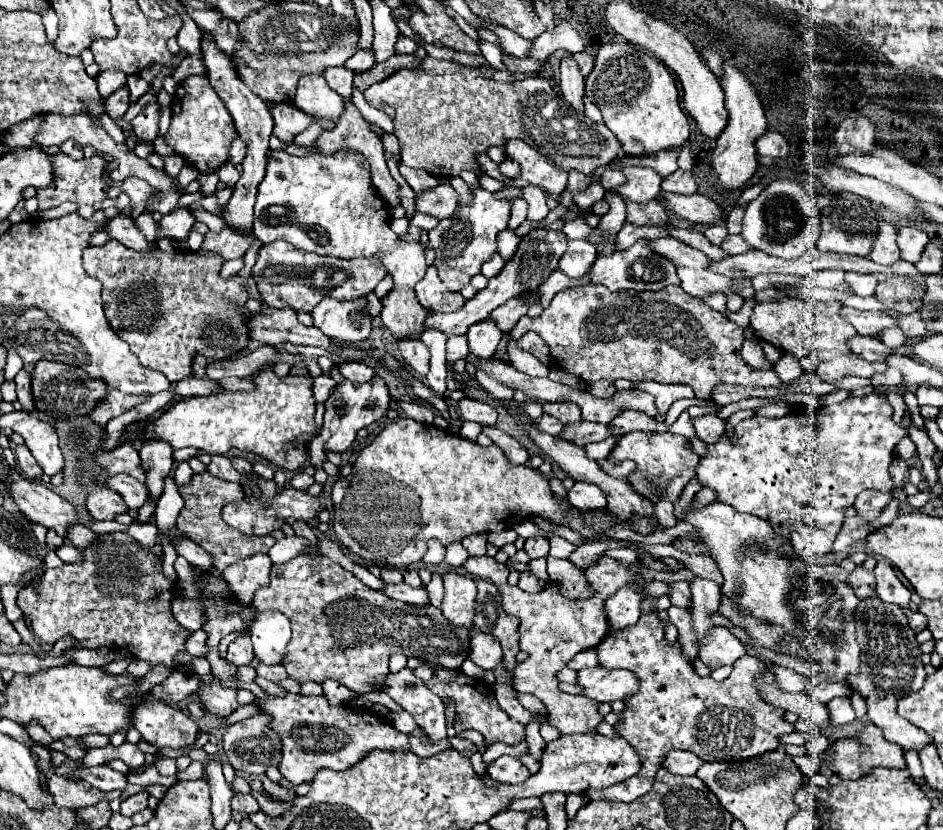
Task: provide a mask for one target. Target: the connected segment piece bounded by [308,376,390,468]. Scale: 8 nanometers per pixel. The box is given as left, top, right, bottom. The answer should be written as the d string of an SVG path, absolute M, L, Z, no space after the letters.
M374 376L370 382L364 382L364 384L354 384L350 380L344 380L330 390L330 396L324 402L324 406L326 406L324 426L322 426L320 434L308 446L308 450L312 454L310 462L314 468L322 466L322 462L326 460L326 456L324 456L326 448L334 450L334 452L344 452L346 448L350 448L350 444L354 442L356 432L360 428L366 428L368 424L378 422L382 416L386 416L388 406L390 406L390 390L380 376Z

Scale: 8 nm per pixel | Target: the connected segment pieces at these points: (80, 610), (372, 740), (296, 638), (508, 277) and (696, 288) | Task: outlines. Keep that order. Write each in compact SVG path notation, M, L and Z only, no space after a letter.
M112 532L102 534L84 550L82 564L46 568L44 576L18 592L18 606L30 616L32 630L44 644L54 644L66 634L78 640L78 648L120 648L126 644L136 658L172 668L174 654L184 650L184 640L190 634L170 614L174 594L176 584L162 574L160 538L156 538L154 550L142 550L126 532Z
M288 694L284 698L280 696L268 696L264 700L256 698L256 702L260 704L260 708L272 716L270 726L282 736L282 762L280 762L280 772L282 776L292 782L292 784L304 784L304 782L312 782L316 772L322 768L330 768L330 770L348 770L354 764L358 764L360 758L368 756L372 750L404 750L408 752L408 734L398 732L386 718L382 718L380 714L376 714L374 710L352 710L348 706L332 706L328 704L326 696L300 696L300 694Z
M296 556L286 564L274 564L270 584L256 590L252 606L256 614L278 610L290 618L292 639L282 664L288 676L300 684L330 678L364 694L380 690L388 674L388 656L394 652L418 656L454 670L468 658L470 634L464 628L446 624L438 608L432 604L428 608L414 608L390 600L326 556Z
M552 228L530 230L526 236L520 238L520 244L518 244L518 250L514 252L514 256L510 260L506 260L500 274L496 274L488 280L488 286L484 290L480 290L474 298L466 300L466 304L456 312L436 312L434 316L430 316L430 320L424 322L424 326L434 324L436 328L442 328L448 336L464 334L472 324L488 318L490 312L494 308L502 306L506 300L520 296L524 292L534 292L558 268L558 260L562 256L562 252L566 250L566 242L568 240L560 230L552 230Z
M658 238L648 240L648 244L658 252L660 256L666 256L674 262L678 278L682 280L684 292L696 298L706 298L710 294L722 292L724 296L738 294L736 284L728 280L726 276L714 272L710 268L710 258L706 258L702 252L690 248L688 244L676 240L676 238Z

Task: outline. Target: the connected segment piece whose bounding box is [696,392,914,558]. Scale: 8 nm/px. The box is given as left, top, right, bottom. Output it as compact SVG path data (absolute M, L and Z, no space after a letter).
M880 392L848 398L840 404L818 410L816 414L790 412L782 418L754 416L732 428L738 444L732 444L726 434L722 440L708 446L706 456L700 460L696 476L704 486L710 486L718 492L720 502L732 504L740 512L762 516L774 528L778 524L788 524L788 520L802 520L804 524L822 530L812 532L810 536L792 536L792 542L800 556L824 556L830 552L834 538L844 522L844 510L854 504L856 496L862 490L892 490L888 466L894 460L896 444L904 436L908 436L912 424L912 420L908 422L908 426L894 422L894 410L886 396Z

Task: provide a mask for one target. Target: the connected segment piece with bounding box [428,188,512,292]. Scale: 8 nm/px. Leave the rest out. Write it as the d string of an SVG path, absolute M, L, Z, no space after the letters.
M478 188L470 198L460 198L456 212L448 218L442 218L438 226L428 232L428 248L436 252L434 266L438 268L438 274L448 290L460 292L462 286L470 282L470 276L478 274L482 264L496 252L496 234L508 226L512 208L510 202L510 198L496 198L492 192Z

